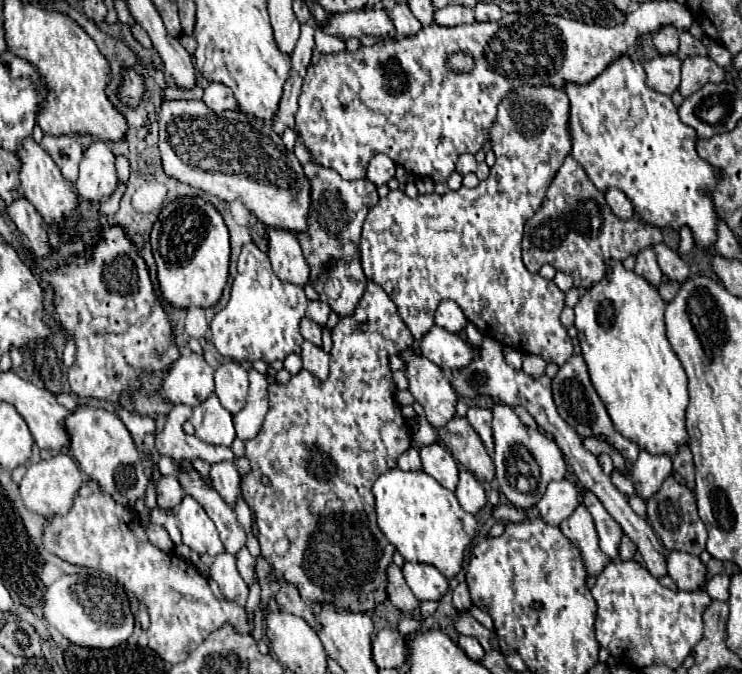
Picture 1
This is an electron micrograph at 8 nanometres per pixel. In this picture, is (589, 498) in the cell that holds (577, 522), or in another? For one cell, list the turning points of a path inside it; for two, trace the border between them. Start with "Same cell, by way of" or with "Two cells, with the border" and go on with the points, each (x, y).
Two cells, with the border (581, 500), (593, 517), (600, 549), (612, 561)

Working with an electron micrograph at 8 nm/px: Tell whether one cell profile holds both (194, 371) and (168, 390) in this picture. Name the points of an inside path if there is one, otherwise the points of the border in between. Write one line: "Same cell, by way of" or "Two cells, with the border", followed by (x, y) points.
Same cell, by way of (184, 388)

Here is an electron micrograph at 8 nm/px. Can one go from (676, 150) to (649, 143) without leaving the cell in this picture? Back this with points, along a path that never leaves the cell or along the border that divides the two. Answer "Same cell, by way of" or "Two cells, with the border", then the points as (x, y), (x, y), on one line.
Same cell, by way of (656, 144)

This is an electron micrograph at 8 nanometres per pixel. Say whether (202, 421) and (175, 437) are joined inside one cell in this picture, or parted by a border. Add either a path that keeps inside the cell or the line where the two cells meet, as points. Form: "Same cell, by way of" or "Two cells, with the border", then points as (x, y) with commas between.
Two cells, with the border (194, 435), (197, 438), (200, 438), (203, 442), (206, 442), (210, 445), (221, 445), (231, 447)

